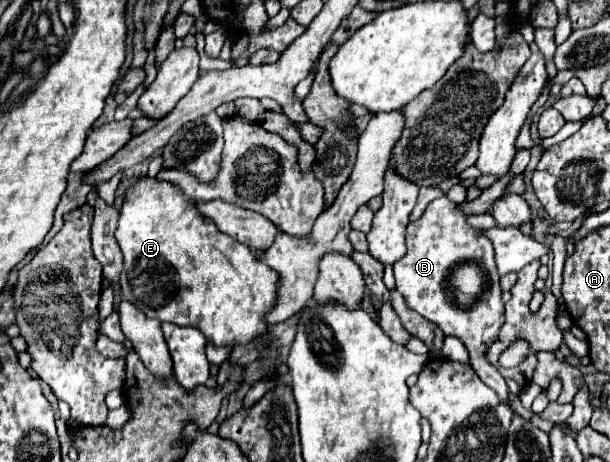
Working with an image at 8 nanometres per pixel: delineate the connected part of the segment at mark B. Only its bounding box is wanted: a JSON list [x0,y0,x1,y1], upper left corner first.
[394,197,516,415]

